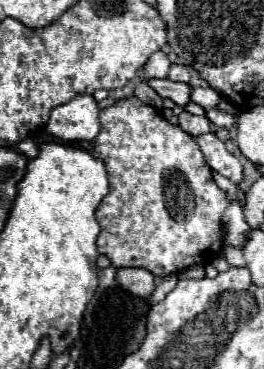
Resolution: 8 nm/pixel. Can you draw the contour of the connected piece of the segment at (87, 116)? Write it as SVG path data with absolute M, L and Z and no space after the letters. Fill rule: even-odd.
M78 95L72 101L52 109L46 133L66 143L92 141L100 131L98 111L98 103L92 95Z

